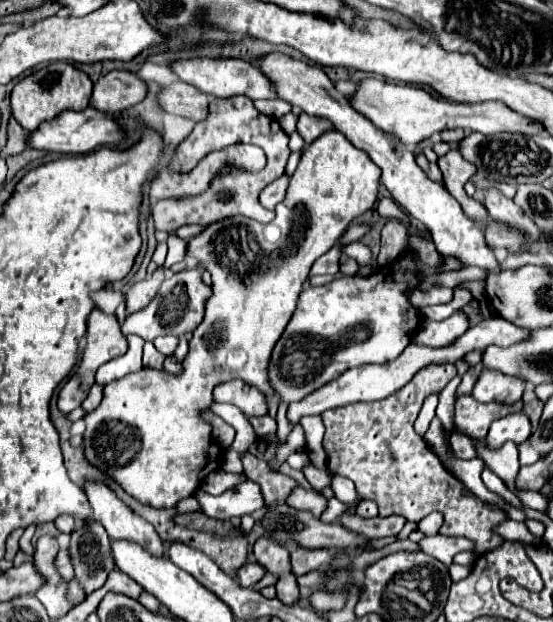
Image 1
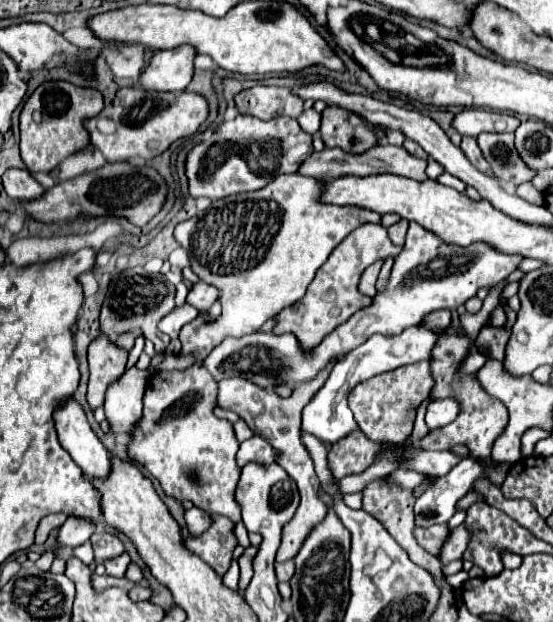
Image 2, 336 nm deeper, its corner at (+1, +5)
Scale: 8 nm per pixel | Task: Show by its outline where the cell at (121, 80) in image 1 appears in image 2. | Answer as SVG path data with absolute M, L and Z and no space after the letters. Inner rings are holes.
M179 46L175 50L155 50L147 68L139 76L143 90L155 92L181 92L187 88L193 76L195 50L191 46Z

